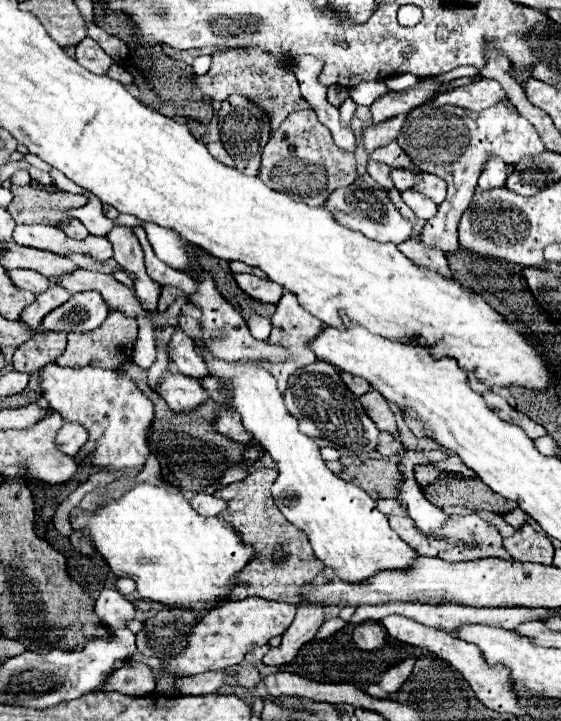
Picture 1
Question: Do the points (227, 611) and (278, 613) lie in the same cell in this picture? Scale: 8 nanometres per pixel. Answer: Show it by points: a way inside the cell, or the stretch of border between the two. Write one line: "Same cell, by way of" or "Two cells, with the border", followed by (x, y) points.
Same cell, by way of (252, 613)

